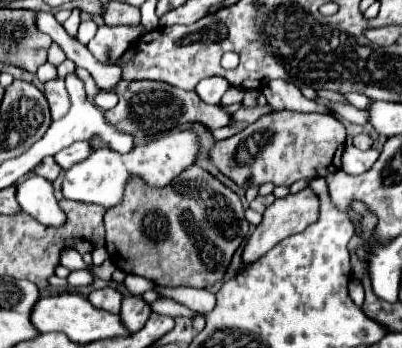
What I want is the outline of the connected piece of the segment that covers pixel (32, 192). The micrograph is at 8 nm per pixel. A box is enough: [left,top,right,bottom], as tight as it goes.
[17,177,65,227]

